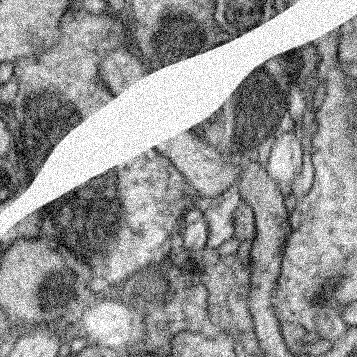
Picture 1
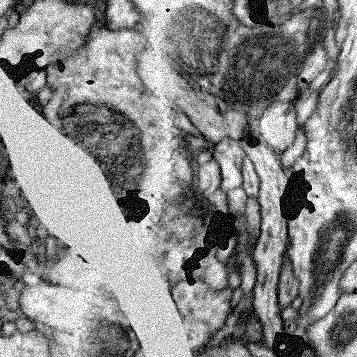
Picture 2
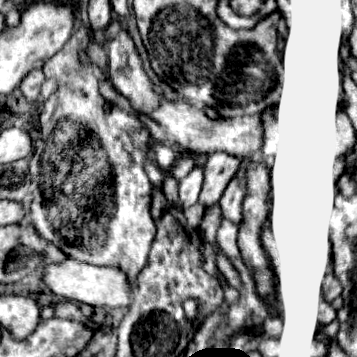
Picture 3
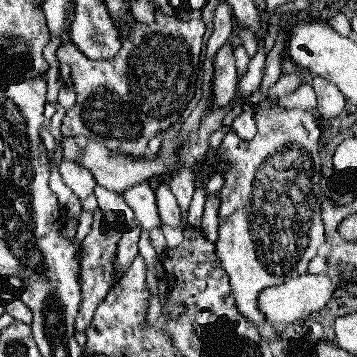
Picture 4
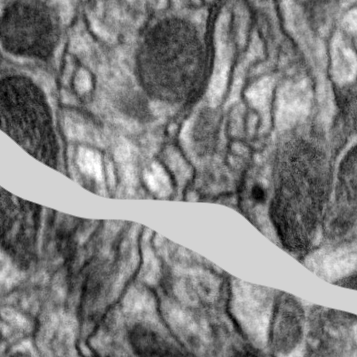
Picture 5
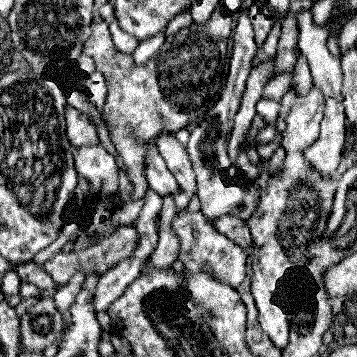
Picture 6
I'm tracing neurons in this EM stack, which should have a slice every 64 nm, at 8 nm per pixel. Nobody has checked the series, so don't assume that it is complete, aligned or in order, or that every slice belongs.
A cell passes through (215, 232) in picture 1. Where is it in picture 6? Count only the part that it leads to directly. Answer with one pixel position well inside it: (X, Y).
(160, 181)

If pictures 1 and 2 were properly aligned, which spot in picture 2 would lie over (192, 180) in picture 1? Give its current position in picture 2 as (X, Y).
(196, 121)

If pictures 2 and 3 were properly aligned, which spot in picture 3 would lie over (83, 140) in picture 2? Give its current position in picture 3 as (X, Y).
(63, 148)

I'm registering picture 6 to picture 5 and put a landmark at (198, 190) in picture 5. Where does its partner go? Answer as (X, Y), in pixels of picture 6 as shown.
(202, 205)

